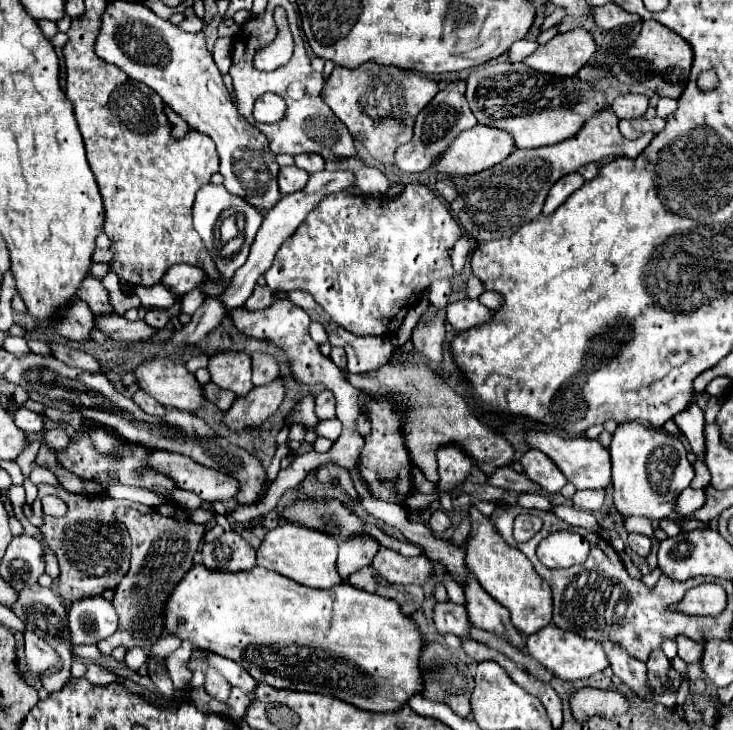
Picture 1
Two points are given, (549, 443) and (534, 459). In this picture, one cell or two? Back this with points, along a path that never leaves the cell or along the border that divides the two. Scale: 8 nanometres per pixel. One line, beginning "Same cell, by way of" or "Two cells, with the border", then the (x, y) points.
Two cells, with the border (531, 449), (541, 450), (541, 452), (549, 456), (566, 476), (568, 483)

